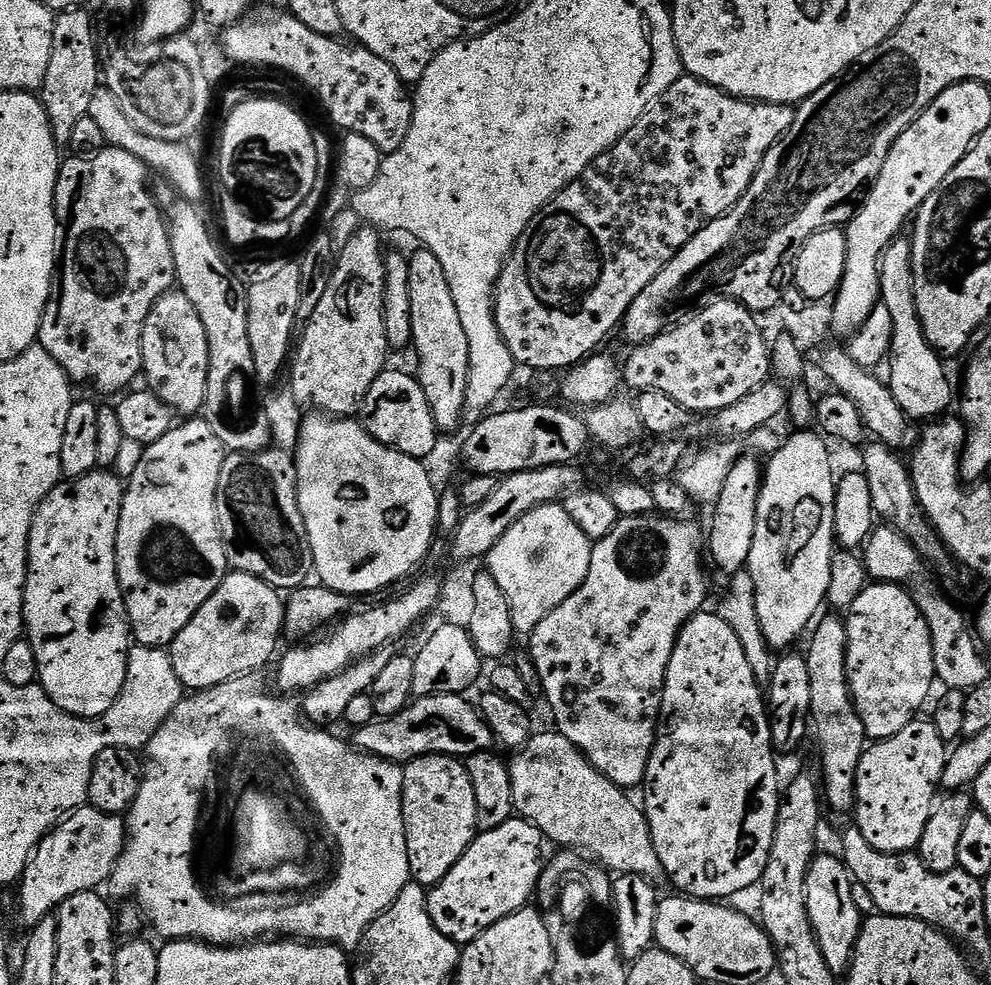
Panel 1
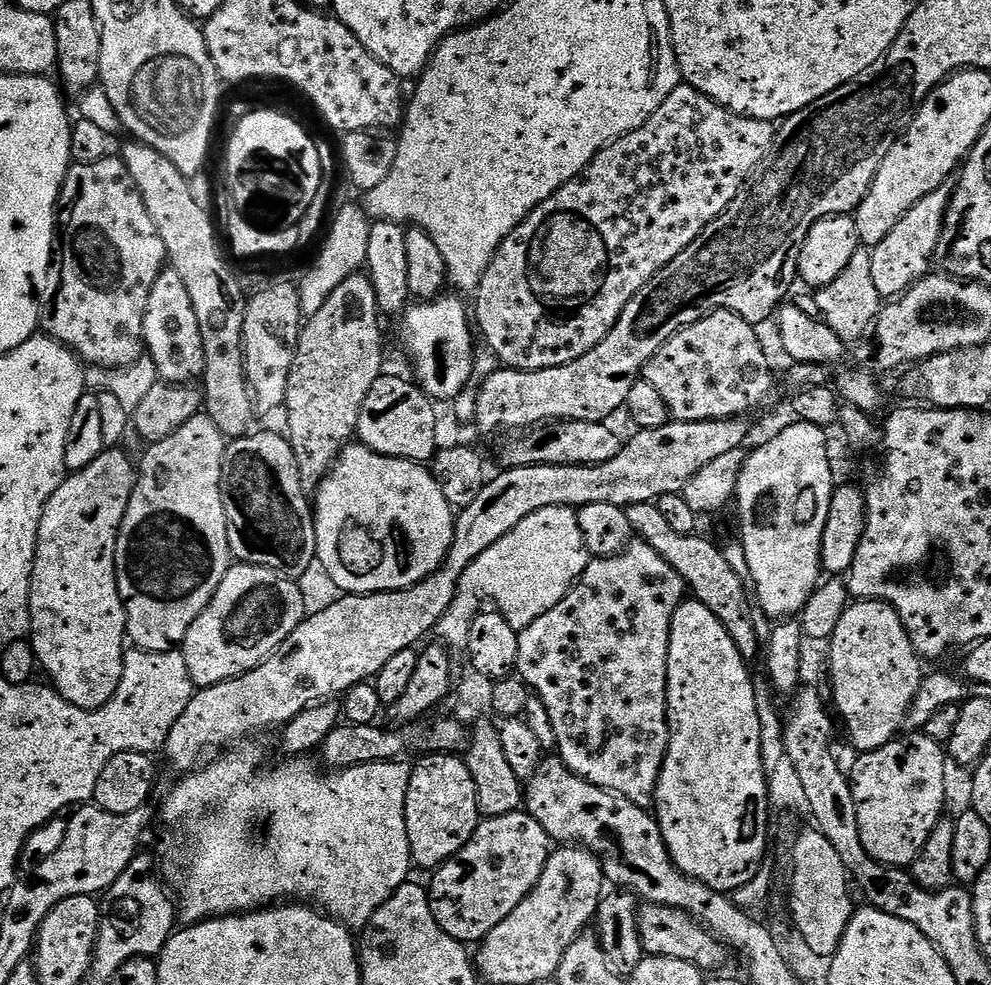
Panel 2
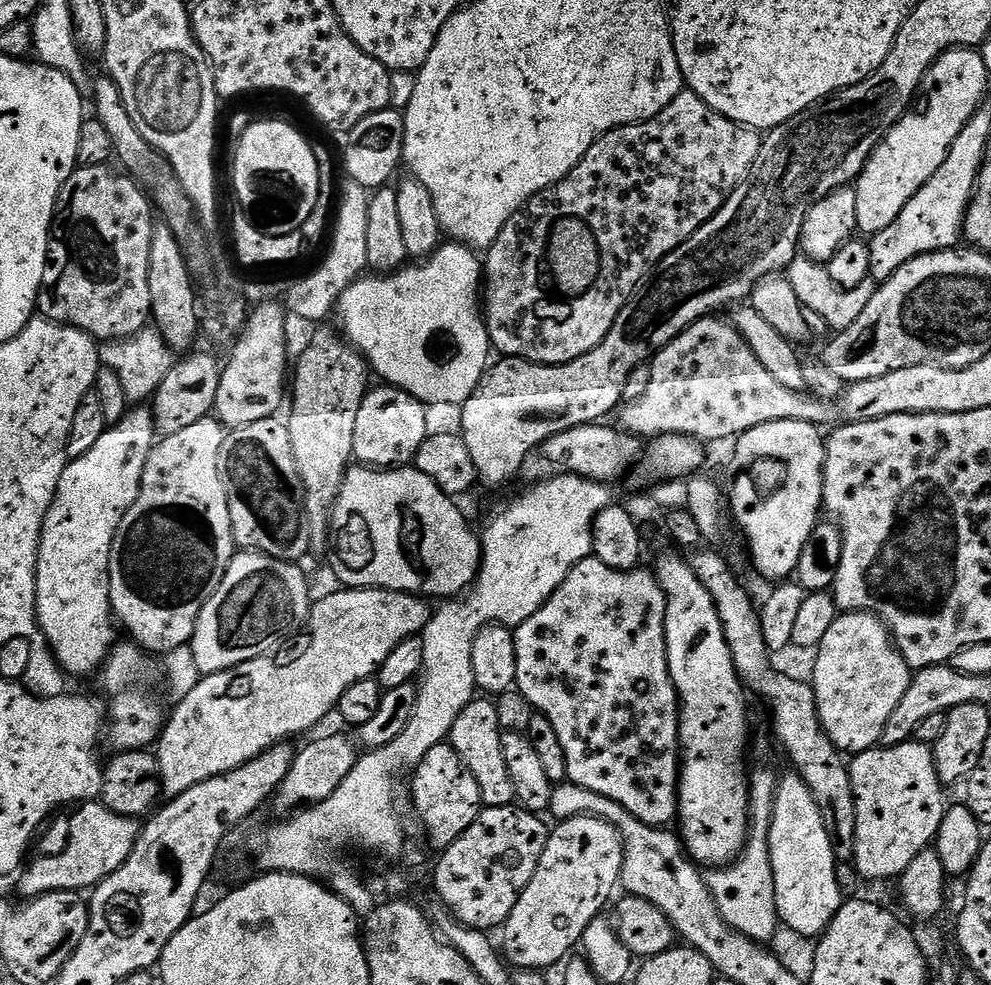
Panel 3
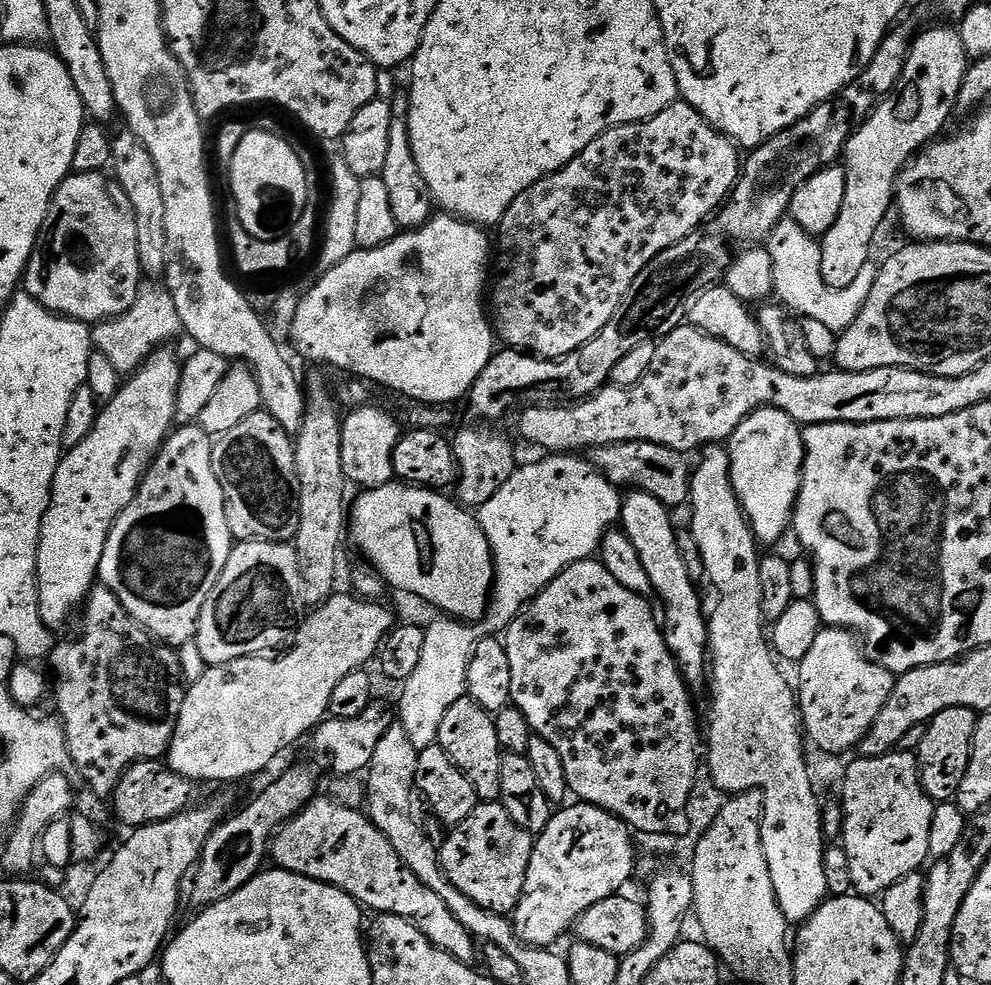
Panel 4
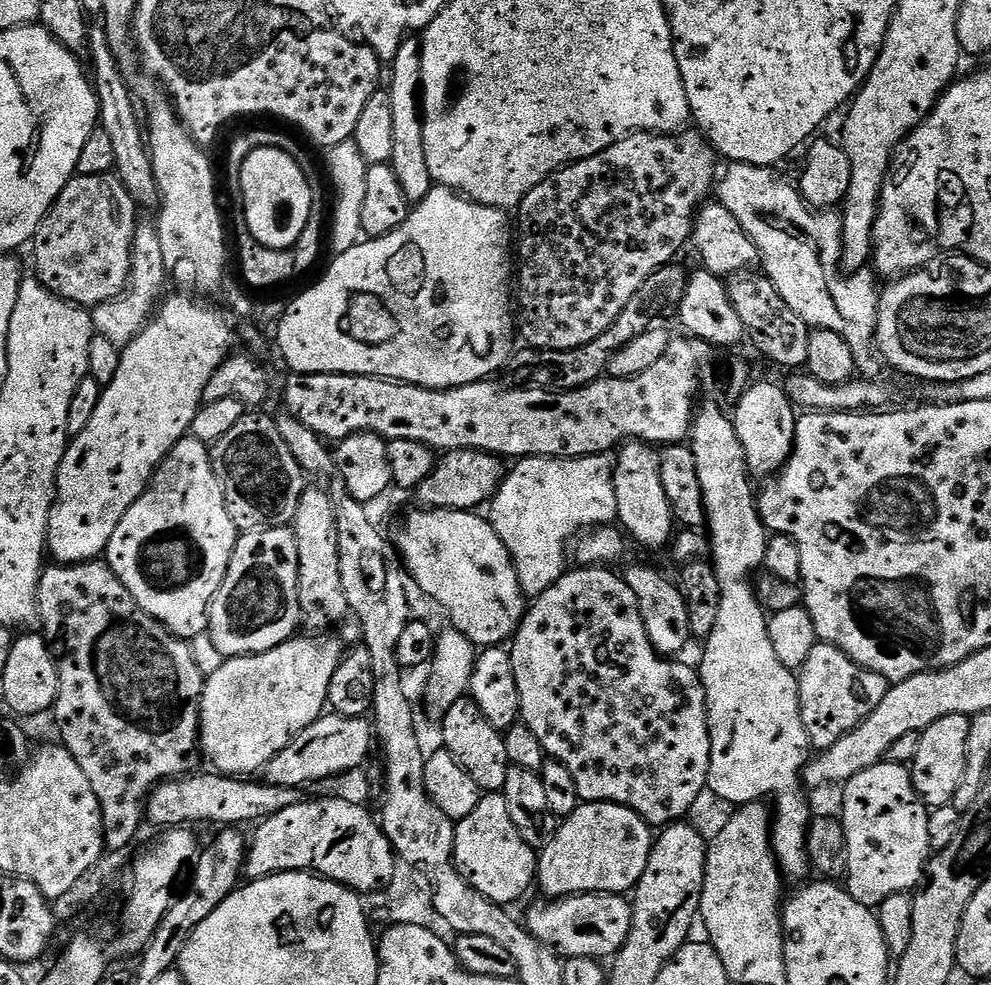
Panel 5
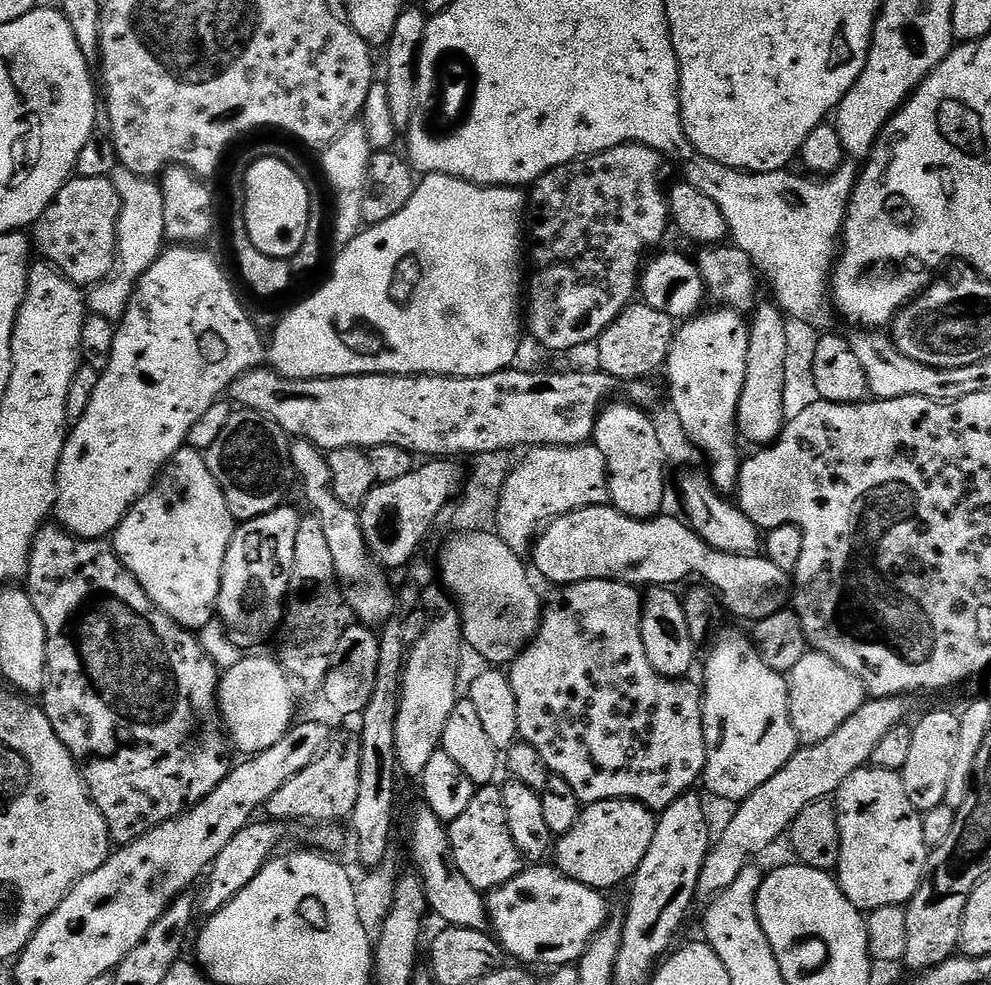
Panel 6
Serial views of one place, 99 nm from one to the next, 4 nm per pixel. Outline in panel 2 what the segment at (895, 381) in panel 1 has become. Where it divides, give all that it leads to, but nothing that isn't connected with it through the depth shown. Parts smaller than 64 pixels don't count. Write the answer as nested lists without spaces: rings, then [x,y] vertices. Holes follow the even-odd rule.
[[[944,186],[926,194],[926,198],[914,202],[914,206],[902,214],[894,230],[890,230],[882,242],[871,245],[870,278],[874,278],[874,290],[878,290],[880,297],[901,296],[916,280],[929,275],[931,268],[928,267],[936,260],[936,247],[942,234],[949,195],[949,189]]]

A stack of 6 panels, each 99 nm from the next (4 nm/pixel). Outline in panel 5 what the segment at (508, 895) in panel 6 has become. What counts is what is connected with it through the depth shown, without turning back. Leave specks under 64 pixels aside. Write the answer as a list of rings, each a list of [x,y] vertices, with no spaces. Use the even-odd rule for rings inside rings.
[[[593,892],[582,896],[552,898],[548,904],[536,904],[528,912],[526,927],[534,938],[538,938],[548,948],[553,948],[561,957],[595,956],[597,958],[615,957],[622,950],[632,925],[632,906],[623,895],[610,892]]]

